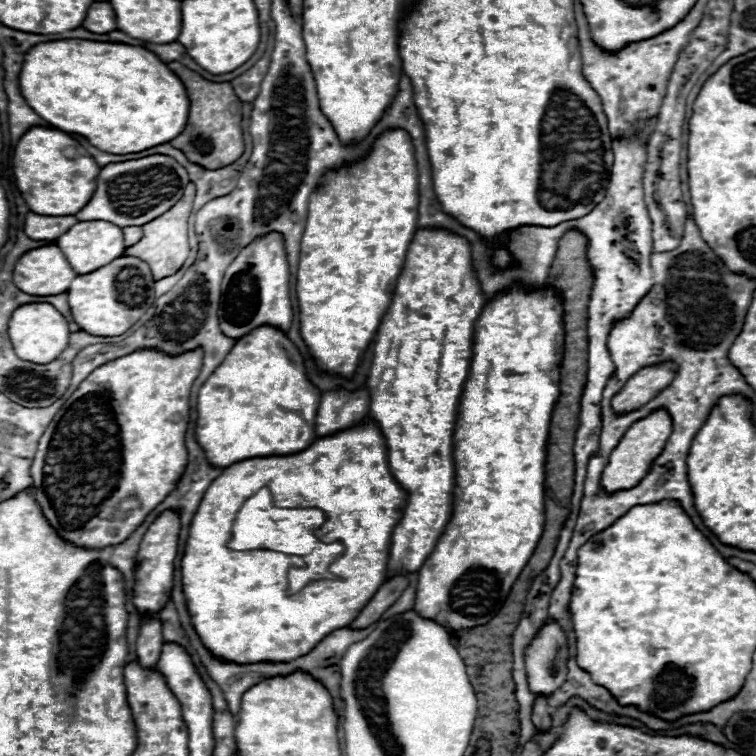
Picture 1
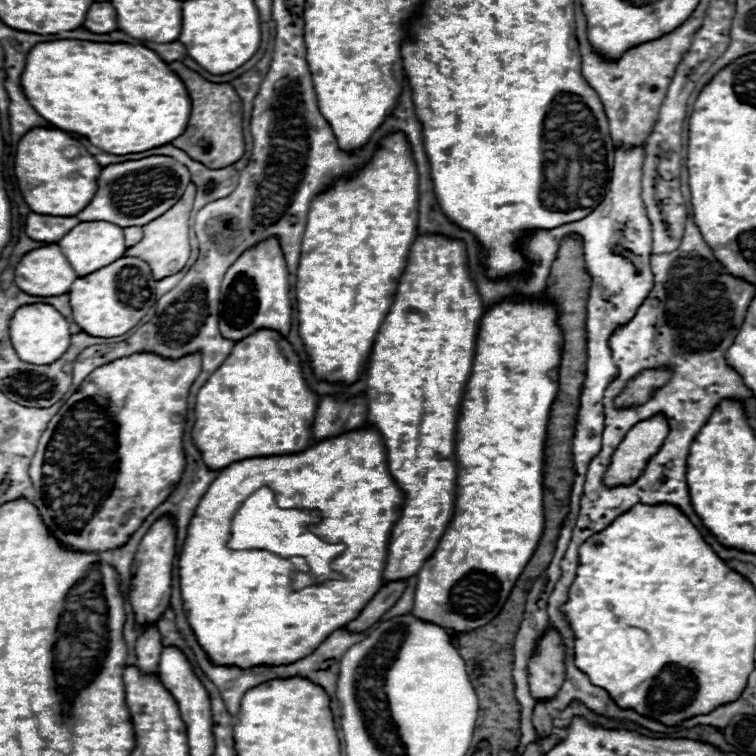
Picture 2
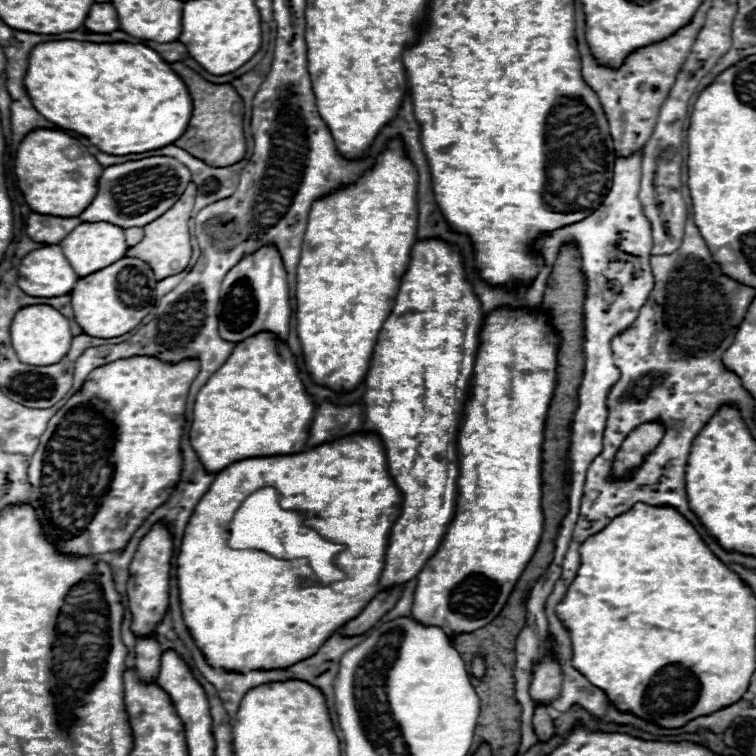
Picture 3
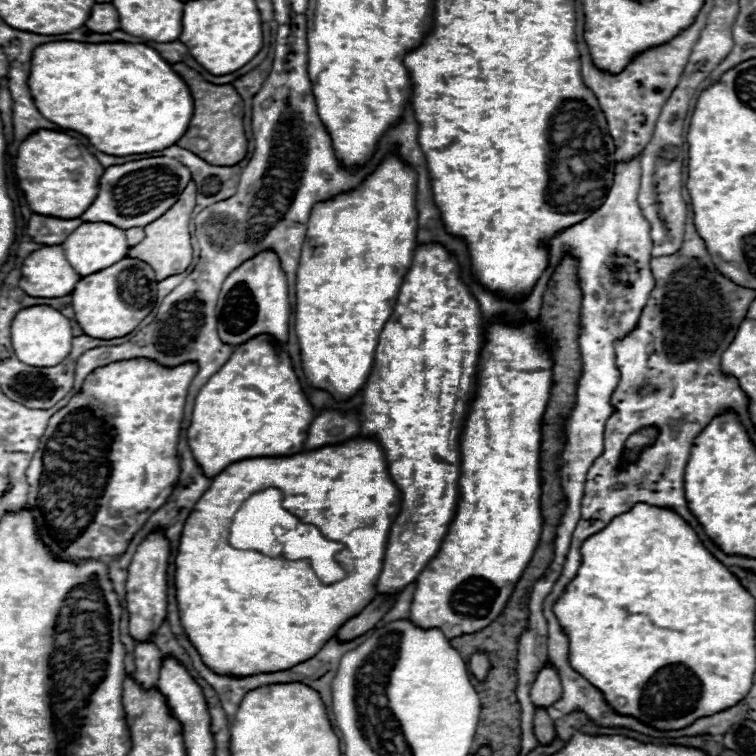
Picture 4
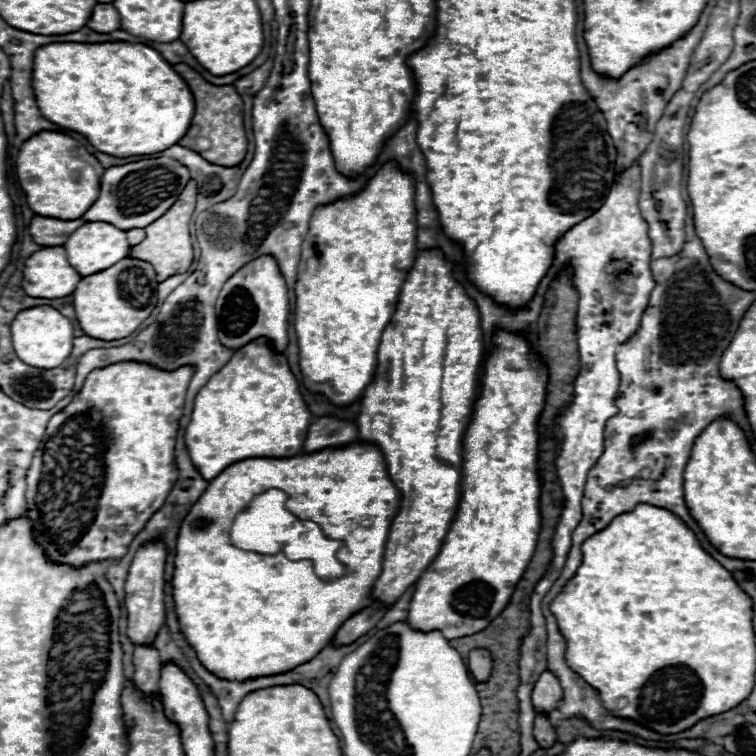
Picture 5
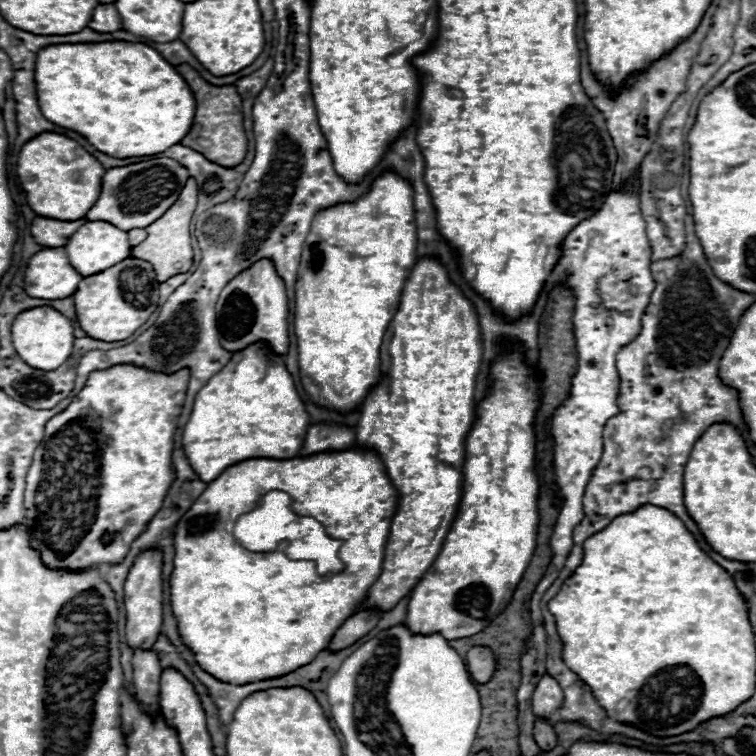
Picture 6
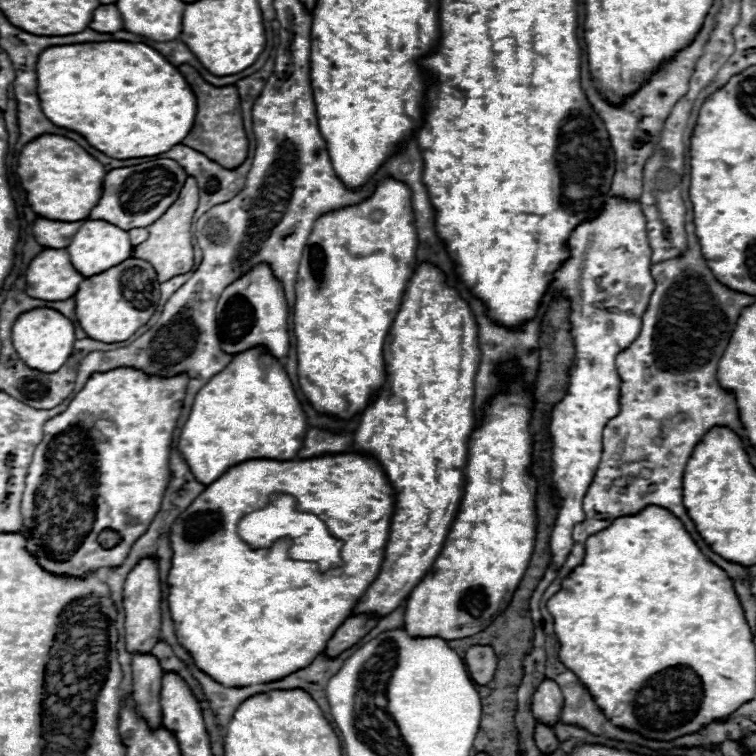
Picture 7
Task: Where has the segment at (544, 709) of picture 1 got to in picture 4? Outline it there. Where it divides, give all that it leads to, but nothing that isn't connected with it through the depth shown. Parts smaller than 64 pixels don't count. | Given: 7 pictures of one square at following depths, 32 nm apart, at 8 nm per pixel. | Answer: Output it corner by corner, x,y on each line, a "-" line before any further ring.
536,710
536,714
534,714
534,736
536,736
538,744
550,744
556,738
554,724
552,724
550,716
546,714
546,710

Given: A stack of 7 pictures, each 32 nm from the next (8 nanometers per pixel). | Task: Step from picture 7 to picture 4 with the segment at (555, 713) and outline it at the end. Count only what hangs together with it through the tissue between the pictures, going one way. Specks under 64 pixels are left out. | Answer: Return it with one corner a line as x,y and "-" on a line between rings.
548,664
542,668
542,672
538,672
530,696
534,700
536,708
550,708
554,706
554,702
560,700
562,696
562,686
560,686
560,676
554,668
550,668

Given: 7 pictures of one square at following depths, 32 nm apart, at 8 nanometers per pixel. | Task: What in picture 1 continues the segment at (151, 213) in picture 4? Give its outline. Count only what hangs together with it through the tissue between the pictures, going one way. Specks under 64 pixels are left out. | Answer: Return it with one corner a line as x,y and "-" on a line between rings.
154,154
138,160
126,160
116,164
106,164
98,174
98,188
90,198
90,204
82,208
76,218
86,220
106,220
120,228
124,226
142,226
154,216
162,216
166,208
172,208
184,194
190,176
182,164
172,156

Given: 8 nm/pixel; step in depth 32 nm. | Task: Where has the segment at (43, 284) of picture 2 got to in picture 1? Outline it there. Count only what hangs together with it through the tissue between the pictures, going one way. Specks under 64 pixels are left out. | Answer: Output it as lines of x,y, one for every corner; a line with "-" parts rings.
56,244
28,250
14,266
14,284
30,296
64,294
76,272

